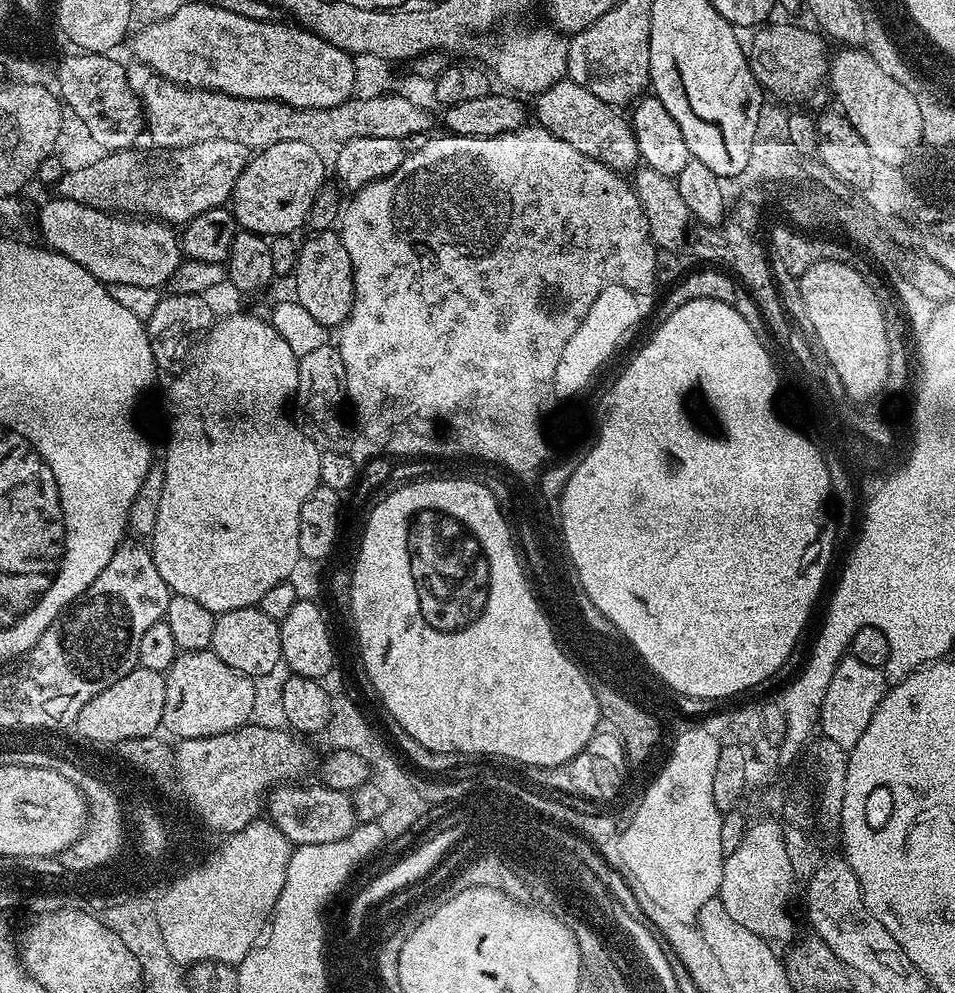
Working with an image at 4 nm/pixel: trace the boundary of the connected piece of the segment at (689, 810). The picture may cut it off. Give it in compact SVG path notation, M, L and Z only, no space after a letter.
M684 732L671 764L648 793L643 809L636 815L636 824L632 824L632 828L628 828L628 836L624 836L624 864L628 864L628 872L632 872L632 876L636 876L636 884L640 884L640 888L644 888L644 892L648 892L648 896L668 912L668 917L680 920L680 924L688 924L688 920L699 916L704 900L720 894L722 886L726 855L724 820L720 817L723 816L721 808L714 806L714 770L718 767L721 747L722 743L707 732Z

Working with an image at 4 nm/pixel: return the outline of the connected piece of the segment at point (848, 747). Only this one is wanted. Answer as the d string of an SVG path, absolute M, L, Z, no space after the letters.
M850 654L845 655L835 667L826 694L822 698L818 725L821 735L834 742L846 754L851 752L855 743L862 738L863 731L869 726L870 718L881 704L887 689L888 679L883 669L859 662Z

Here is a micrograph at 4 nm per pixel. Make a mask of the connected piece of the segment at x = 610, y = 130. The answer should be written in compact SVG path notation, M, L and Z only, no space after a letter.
M565 78L535 93L534 100L535 123L562 138L562 142L570 142L574 150L593 157L621 174L631 173L641 163L638 142L632 133L629 117L625 113L623 116L619 107L602 102L602 98L594 98L586 86L578 86L578 82Z

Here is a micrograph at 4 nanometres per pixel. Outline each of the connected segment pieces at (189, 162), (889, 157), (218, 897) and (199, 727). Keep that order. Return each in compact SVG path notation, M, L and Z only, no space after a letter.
M203 140L185 148L138 151L133 147L108 152L108 159L99 161L96 167L64 175L58 182L59 195L103 212L115 212L133 218L151 218L162 220L165 224L183 226L189 220L198 218L198 214L206 214L206 210L225 207L232 199L232 191L242 170L246 170L254 155L253 149L242 146L242 142L221 140Z
M845 47L831 57L826 80L832 83L832 92L840 103L837 104L839 111L852 123L854 130L862 134L862 142L870 146L870 154L896 165L907 165L912 144L920 133L920 113L908 92L884 76L867 56L847 52Z
M256 825L236 836L204 869L193 872L187 879L176 883L176 888L164 896L164 908L160 908L159 921L164 920L165 939L177 960L191 961L193 964L218 962L236 966L248 957L244 950L254 935L265 935L272 911L278 902L278 894L282 894L288 869L288 848L285 848L287 842L275 825L270 828Z
M211 650L206 652L180 652L176 657L176 661L168 667L164 681L166 682L166 706L164 707L164 723L162 728L165 733L168 731L170 735L176 736L175 738L179 738L180 740L193 740L194 738L206 738L207 736L226 734L235 728L243 728L245 724L253 719L252 711L256 708L257 681L251 676L247 676L230 666L226 666L226 662L222 662L222 658L215 656Z

